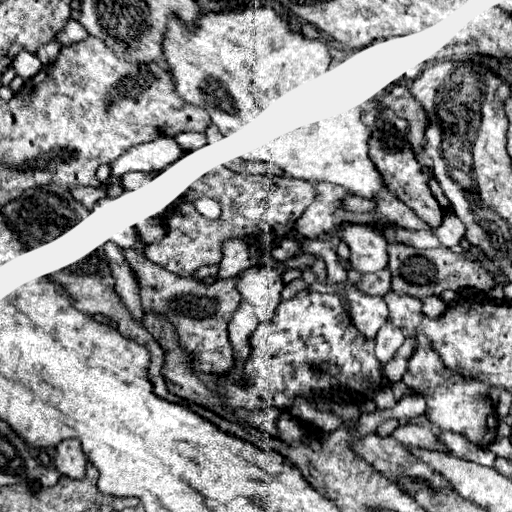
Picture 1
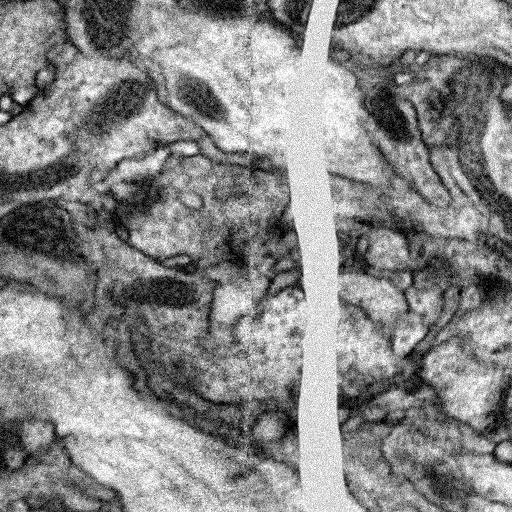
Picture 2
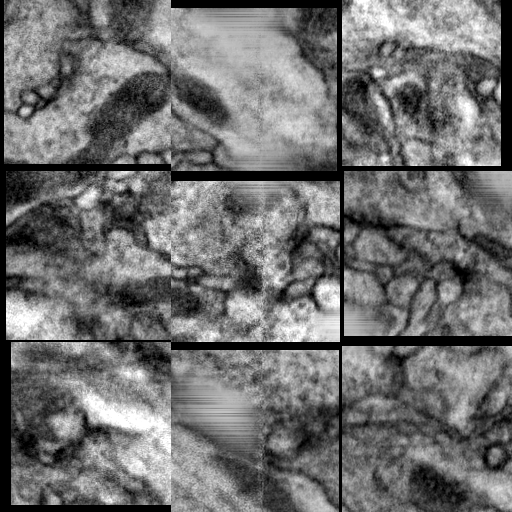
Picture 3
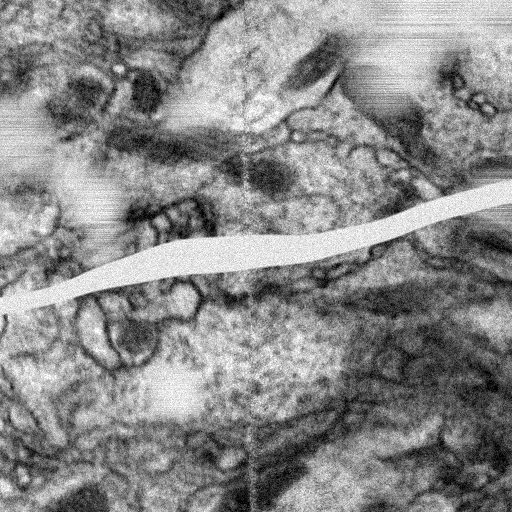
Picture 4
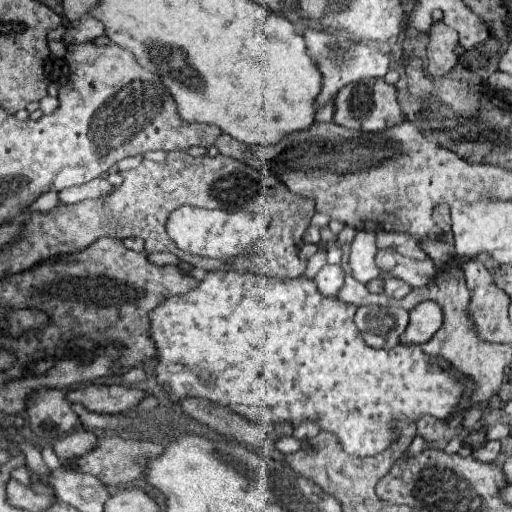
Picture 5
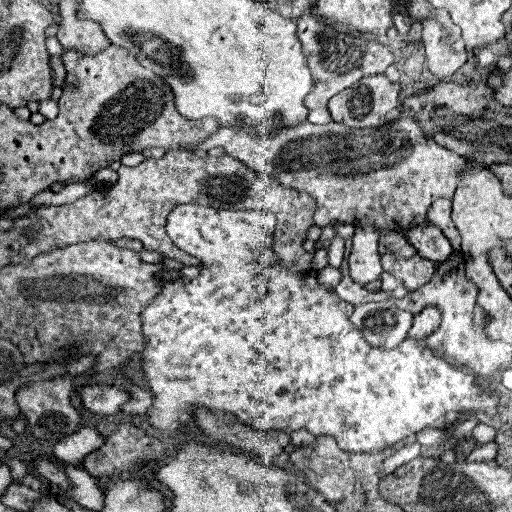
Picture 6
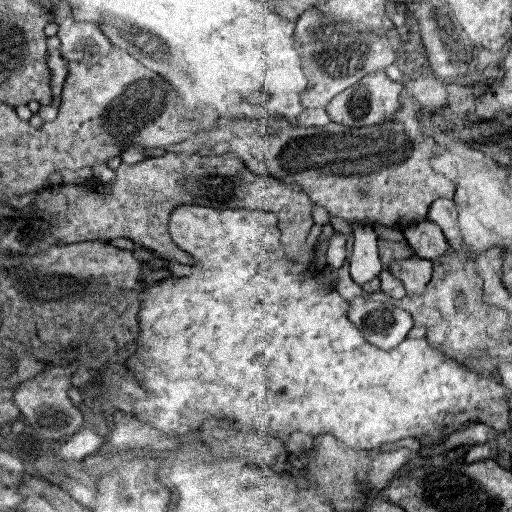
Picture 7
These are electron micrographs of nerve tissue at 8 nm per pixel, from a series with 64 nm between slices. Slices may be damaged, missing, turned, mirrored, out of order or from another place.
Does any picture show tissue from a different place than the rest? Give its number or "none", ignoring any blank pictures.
none

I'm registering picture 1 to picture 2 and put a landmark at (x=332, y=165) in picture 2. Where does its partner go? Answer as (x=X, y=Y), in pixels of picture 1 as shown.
(x=318, y=171)

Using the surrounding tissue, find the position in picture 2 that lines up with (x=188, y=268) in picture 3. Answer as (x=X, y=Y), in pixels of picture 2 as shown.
(x=178, y=257)

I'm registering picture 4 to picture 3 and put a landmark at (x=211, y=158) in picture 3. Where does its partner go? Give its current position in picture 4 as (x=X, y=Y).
(x=292, y=136)

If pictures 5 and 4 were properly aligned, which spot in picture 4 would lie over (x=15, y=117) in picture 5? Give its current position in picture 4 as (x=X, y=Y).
(x=494, y=109)

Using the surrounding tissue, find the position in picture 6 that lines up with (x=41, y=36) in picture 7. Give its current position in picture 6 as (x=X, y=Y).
(x=41, y=36)

